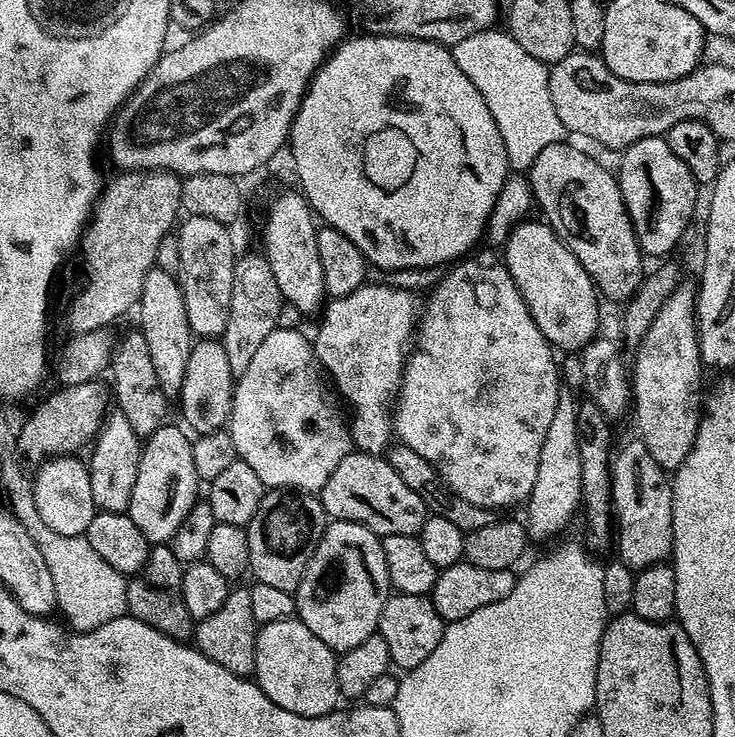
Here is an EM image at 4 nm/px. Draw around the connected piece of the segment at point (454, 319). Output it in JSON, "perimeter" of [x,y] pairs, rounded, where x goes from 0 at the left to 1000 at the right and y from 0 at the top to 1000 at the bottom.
{"perimeter":[[[644,341],[624,355],[616,357],[605,368],[604,376],[592,381],[582,408],[576,408],[574,422],[569,429],[569,444],[563,450],[563,471],[556,476],[555,488],[550,494],[550,506],[544,514],[544,526],[539,531],[539,541],[533,555],[533,578],[540,598],[558,611],[565,611],[590,632],[595,647],[623,676],[634,676],[634,681],[645,681],[645,687],[682,692],[695,684],[712,685],[717,680],[721,665],[727,665],[727,649],[732,649],[732,616],[737,616],[737,600],[743,600],[743,583],[748,583],[748,571],[754,569],[754,551],[759,551],[759,529],[763,526],[762,501],[754,474],[732,448],[705,388],[691,370],[691,362],[679,346],[669,342]]]}

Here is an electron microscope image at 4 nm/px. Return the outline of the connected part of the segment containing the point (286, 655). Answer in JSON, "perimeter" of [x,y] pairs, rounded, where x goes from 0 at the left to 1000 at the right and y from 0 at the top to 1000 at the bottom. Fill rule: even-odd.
{"perimeter":[[[407,839],[355,847],[348,859],[346,921],[362,947],[384,958],[384,963],[395,963],[395,969],[411,969],[416,974],[433,974],[445,966],[459,965],[465,950],[459,894],[459,886]]]}

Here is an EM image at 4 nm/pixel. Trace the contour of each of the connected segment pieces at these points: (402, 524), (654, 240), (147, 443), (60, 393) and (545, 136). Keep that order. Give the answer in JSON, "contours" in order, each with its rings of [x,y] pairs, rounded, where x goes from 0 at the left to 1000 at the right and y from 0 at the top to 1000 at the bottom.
{"contours":[[[[473,612],[433,672],[442,701],[491,711],[518,730],[531,725],[570,727],[585,699],[574,676],[541,649],[536,632],[531,632],[521,617],[505,613]]],[[[886,185],[848,202],[841,246],[850,285],[854,286],[861,315],[878,349],[903,350],[924,328],[941,299],[947,282],[947,243],[933,231],[933,220],[912,204],[903,185]]],[[[224,573],[195,598],[188,627],[188,649],[182,649],[182,668],[177,670],[177,687],[173,692],[182,714],[193,719],[207,741],[233,734],[237,719],[248,714],[248,703],[253,703],[253,697],[269,682],[267,666],[271,662],[273,666],[275,662],[275,654],[264,638],[264,616],[257,588],[244,574],[234,574]]],[[[132,514],[93,525],[78,525],[78,532],[68,533],[39,562],[38,571],[24,581],[27,616],[39,631],[49,632],[61,621],[80,621],[102,615],[102,608],[112,607],[114,601],[118,604],[129,593],[150,554],[150,548],[141,544],[141,532],[136,522],[137,517]]],[[[675,42],[639,46],[639,52],[629,52],[629,57],[614,61],[612,69],[618,84],[623,84],[623,95],[629,95],[629,100],[650,117],[650,128],[661,133],[661,144],[667,144],[667,155],[672,155],[678,182],[683,182],[688,198],[693,229],[713,236],[743,198],[761,195],[769,189],[770,175],[761,163],[755,134],[748,128],[747,88],[716,73],[690,42]]]]}

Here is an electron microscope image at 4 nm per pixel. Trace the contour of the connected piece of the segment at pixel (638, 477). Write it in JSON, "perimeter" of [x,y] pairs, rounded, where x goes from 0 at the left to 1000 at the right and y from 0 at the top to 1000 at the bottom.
{"perimeter":[[[869,594],[837,609],[833,626],[833,693],[835,696],[835,744],[844,748],[842,764],[869,773],[886,765],[905,764],[914,753],[914,653],[910,642],[884,621],[884,611]]]}

